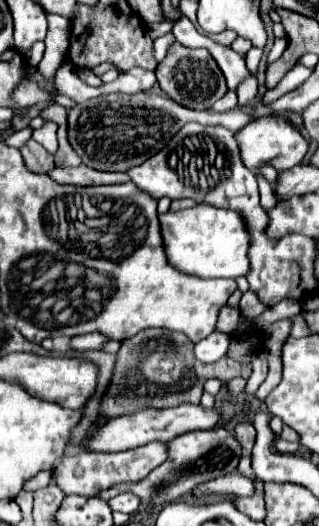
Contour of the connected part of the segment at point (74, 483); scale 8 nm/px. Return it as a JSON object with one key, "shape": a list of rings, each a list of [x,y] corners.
{"shape":[[[147,443],[119,453],[81,451],[73,457],[63,455],[61,461],[53,467],[53,481],[65,495],[97,497],[101,491],[107,491],[119,483],[139,483],[145,475],[149,475],[149,471],[153,471],[159,463],[165,461],[165,455],[165,443]]]}

